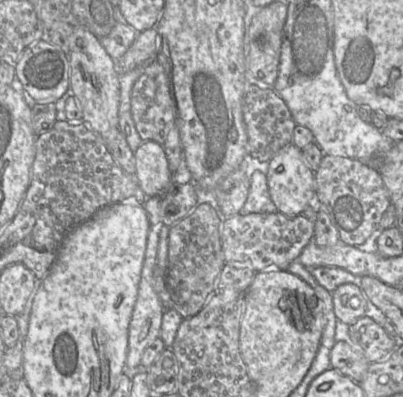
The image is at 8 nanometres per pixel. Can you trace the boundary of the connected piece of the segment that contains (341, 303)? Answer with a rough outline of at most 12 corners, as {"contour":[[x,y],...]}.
{"contour":[[357,283],[332,292],[343,325],[363,317],[369,301]]}

